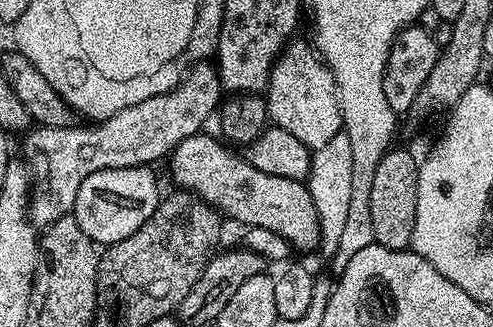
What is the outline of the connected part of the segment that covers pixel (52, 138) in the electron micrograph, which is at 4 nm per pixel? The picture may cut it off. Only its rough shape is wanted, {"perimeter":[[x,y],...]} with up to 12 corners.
{"perimeter":[[213,64],[114,117],[34,127],[30,220],[71,216],[96,171],[150,167],[203,132]]}

